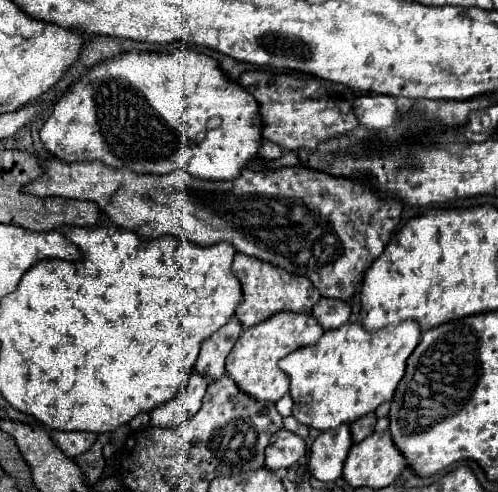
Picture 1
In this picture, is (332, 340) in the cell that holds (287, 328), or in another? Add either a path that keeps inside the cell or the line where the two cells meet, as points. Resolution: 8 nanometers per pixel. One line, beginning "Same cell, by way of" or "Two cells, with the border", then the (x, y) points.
Two cells, with the border (278, 367), (278, 362), (284, 356), (304, 346), (316, 344), (322, 337), (322, 334), (324, 334), (324, 331)

